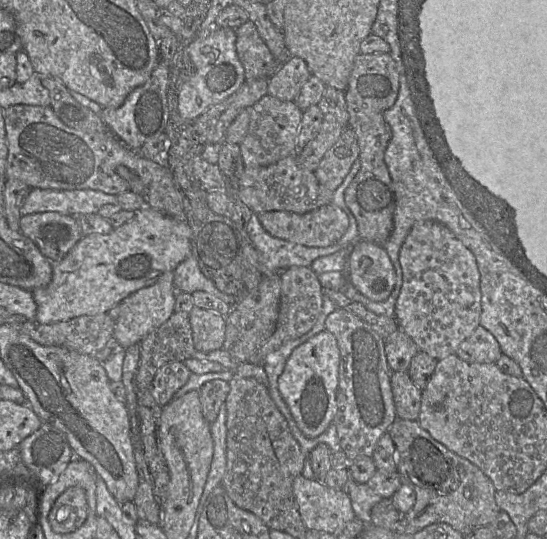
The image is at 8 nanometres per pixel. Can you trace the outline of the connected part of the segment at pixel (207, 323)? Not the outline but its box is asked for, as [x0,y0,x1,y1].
[189,305,226,352]

